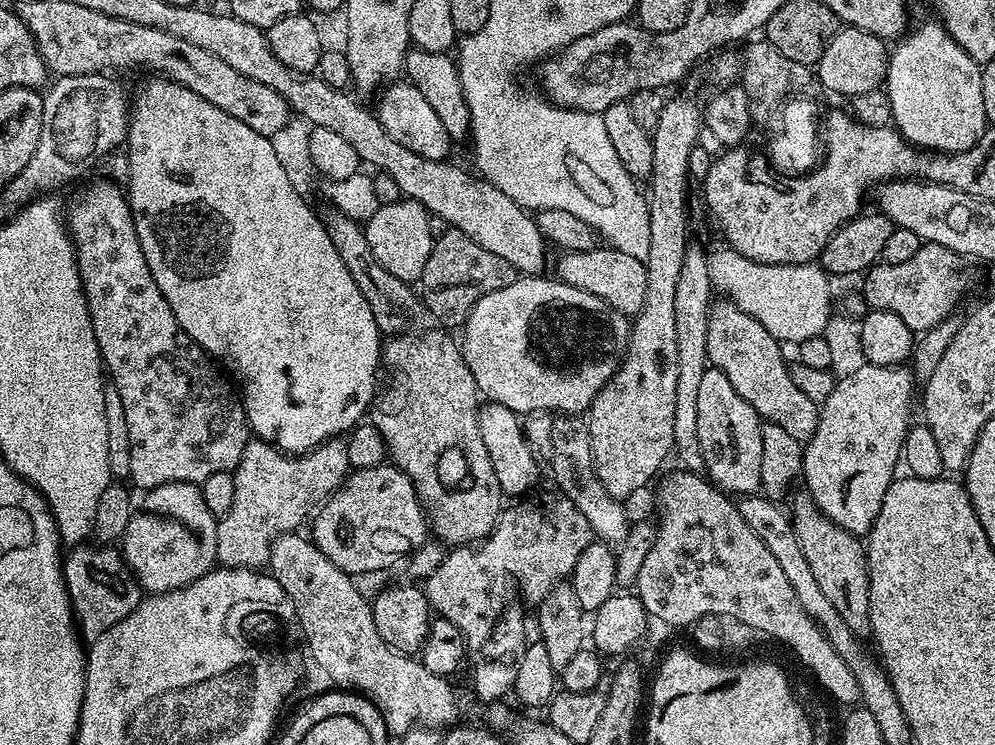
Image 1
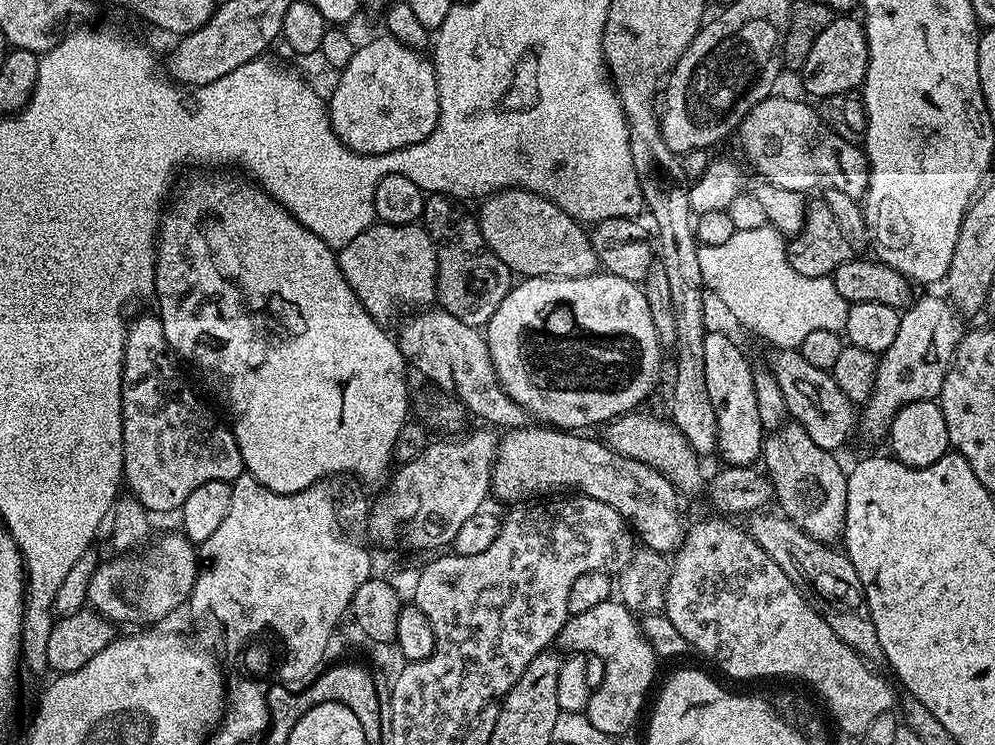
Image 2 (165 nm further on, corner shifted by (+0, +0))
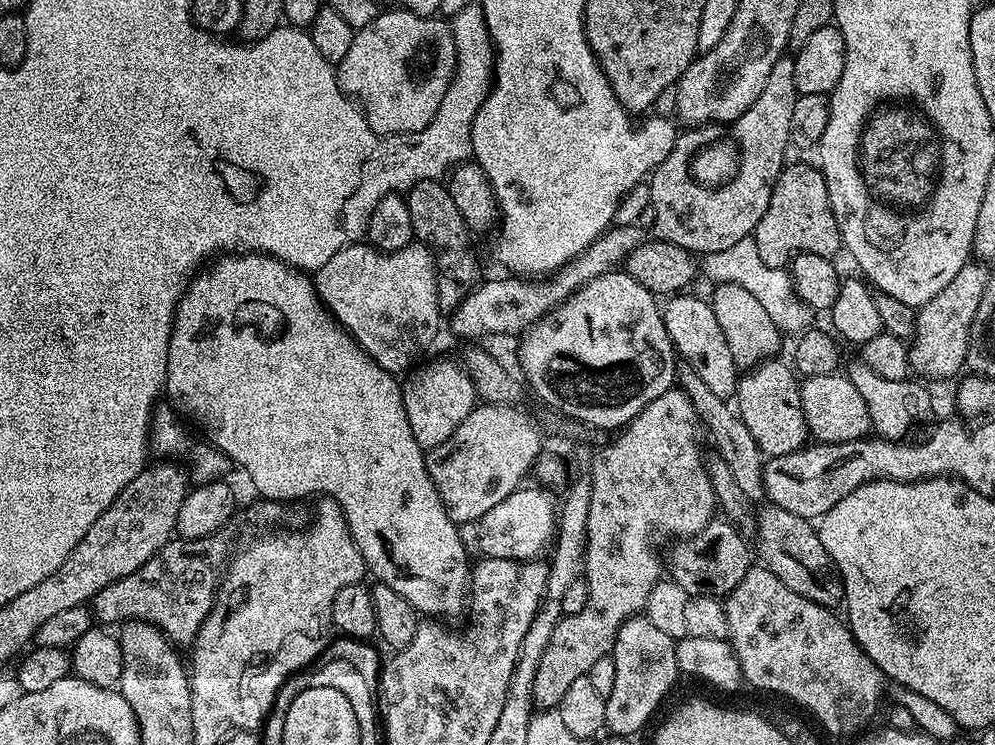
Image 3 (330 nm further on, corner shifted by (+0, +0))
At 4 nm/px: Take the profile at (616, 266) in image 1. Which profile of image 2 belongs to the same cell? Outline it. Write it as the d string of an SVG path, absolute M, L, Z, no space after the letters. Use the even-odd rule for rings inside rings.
M515 187L493 191L483 197L481 204L478 223L482 238L517 277L582 278L597 271L598 255L585 225L552 200Z

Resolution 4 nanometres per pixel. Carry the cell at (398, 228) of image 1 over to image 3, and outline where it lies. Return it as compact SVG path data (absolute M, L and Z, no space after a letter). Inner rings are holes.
M367 242L347 244L316 271L314 283L333 318L387 372L407 373L440 332L436 263L425 244L413 242L397 252L381 252Z

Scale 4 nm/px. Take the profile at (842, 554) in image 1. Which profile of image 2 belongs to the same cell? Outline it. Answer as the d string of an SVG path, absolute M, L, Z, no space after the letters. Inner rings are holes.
M786 422L780 428L773 428L765 435L764 447L762 449L762 468L769 480L772 481L772 489L774 491L775 503L780 503L779 511L787 516L789 520L794 521L799 528L806 534L810 534L810 538L814 538L818 542L832 546L837 543L844 535L844 518L846 516L846 494L848 493L848 477L845 469L840 469L840 464L835 460L833 453L829 449L818 446L812 439L810 434L806 434L806 430L802 430L802 426L795 422Z

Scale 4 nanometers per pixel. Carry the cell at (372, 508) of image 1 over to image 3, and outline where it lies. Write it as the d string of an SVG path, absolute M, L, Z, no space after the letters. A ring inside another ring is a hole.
M477 403L446 442L427 449L430 478L448 508L448 517L458 526L479 522L486 510L521 487L524 475L533 471L542 455L539 426L530 413L516 407L515 403Z

